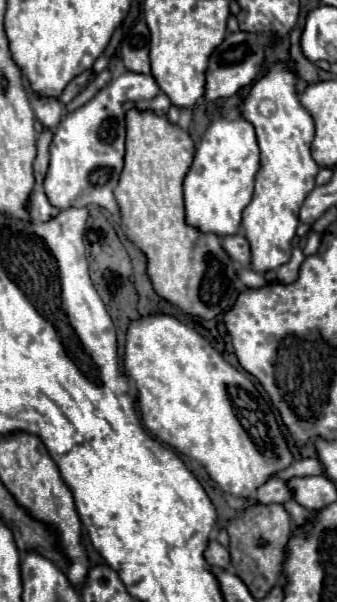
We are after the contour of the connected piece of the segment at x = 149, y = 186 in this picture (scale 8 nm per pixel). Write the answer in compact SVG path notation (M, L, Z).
M126 112L126 164L120 176L120 184L114 190L114 198L120 208L120 222L124 226L126 238L144 252L146 256L146 274L152 282L154 292L178 306L184 314L198 316L202 320L212 320L226 314L234 304L238 294L236 290L236 264L230 260L226 250L220 244L220 238L212 232L202 232L196 226L186 222L184 214L184 196L182 182L194 160L194 142L192 138L170 124L166 118L158 118L152 112Z

